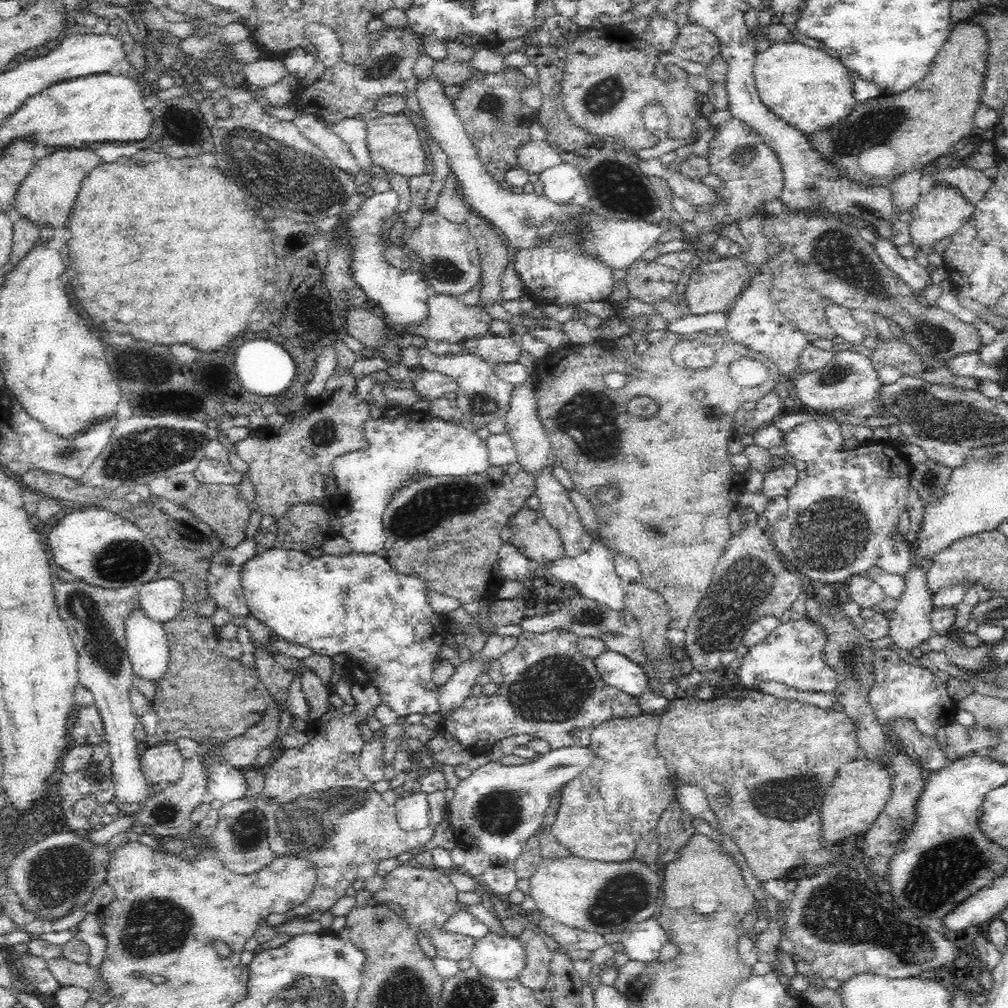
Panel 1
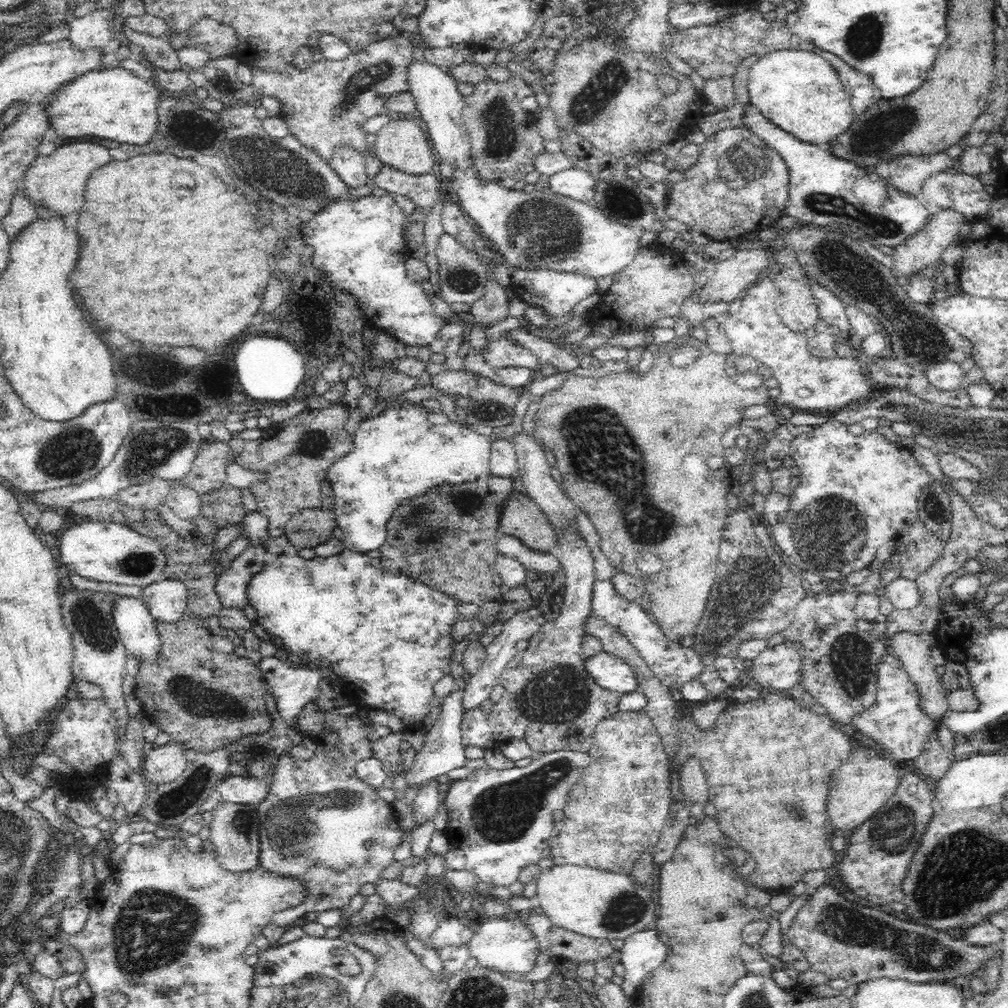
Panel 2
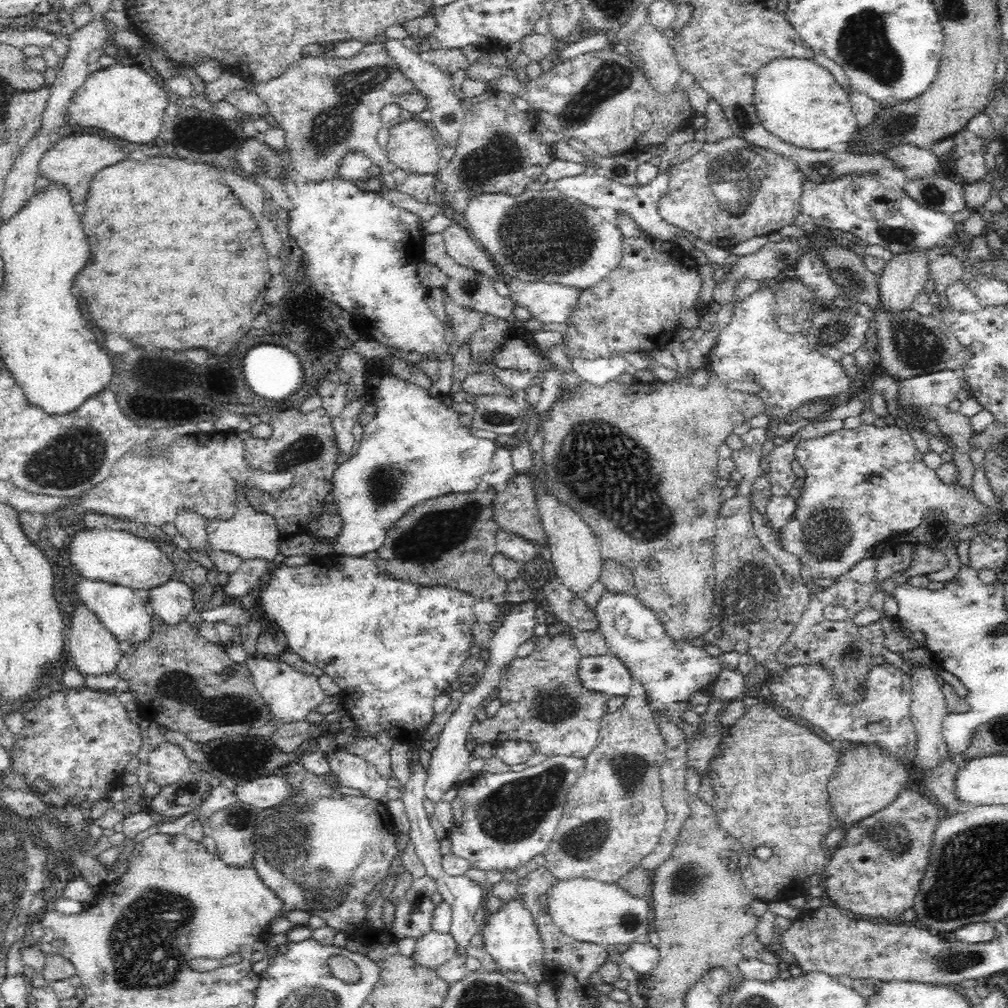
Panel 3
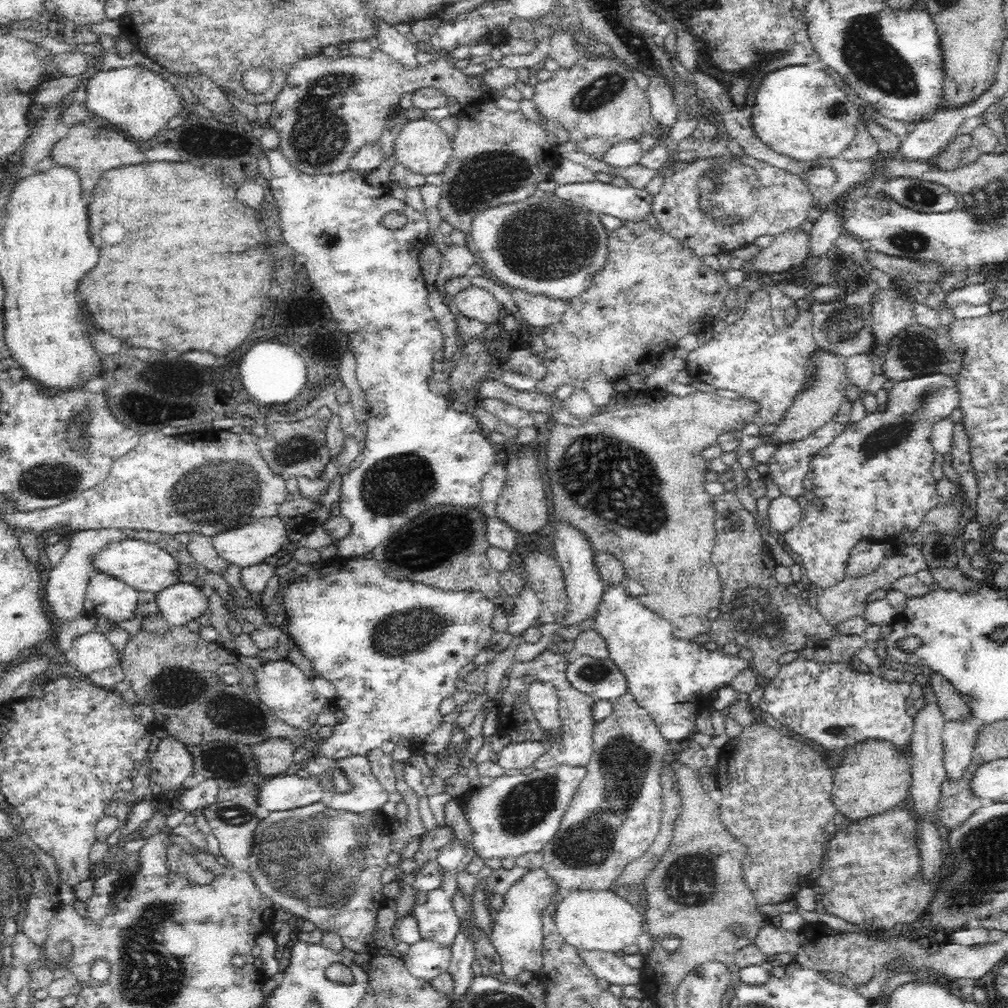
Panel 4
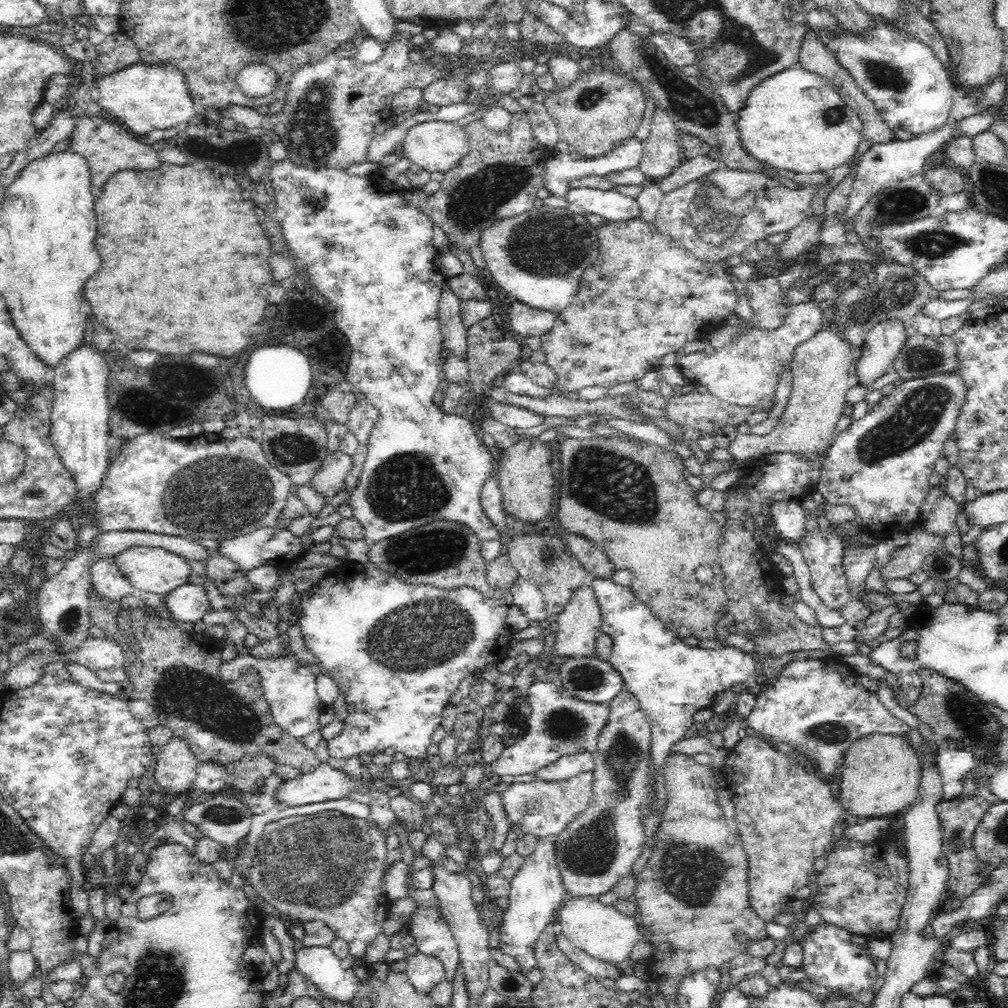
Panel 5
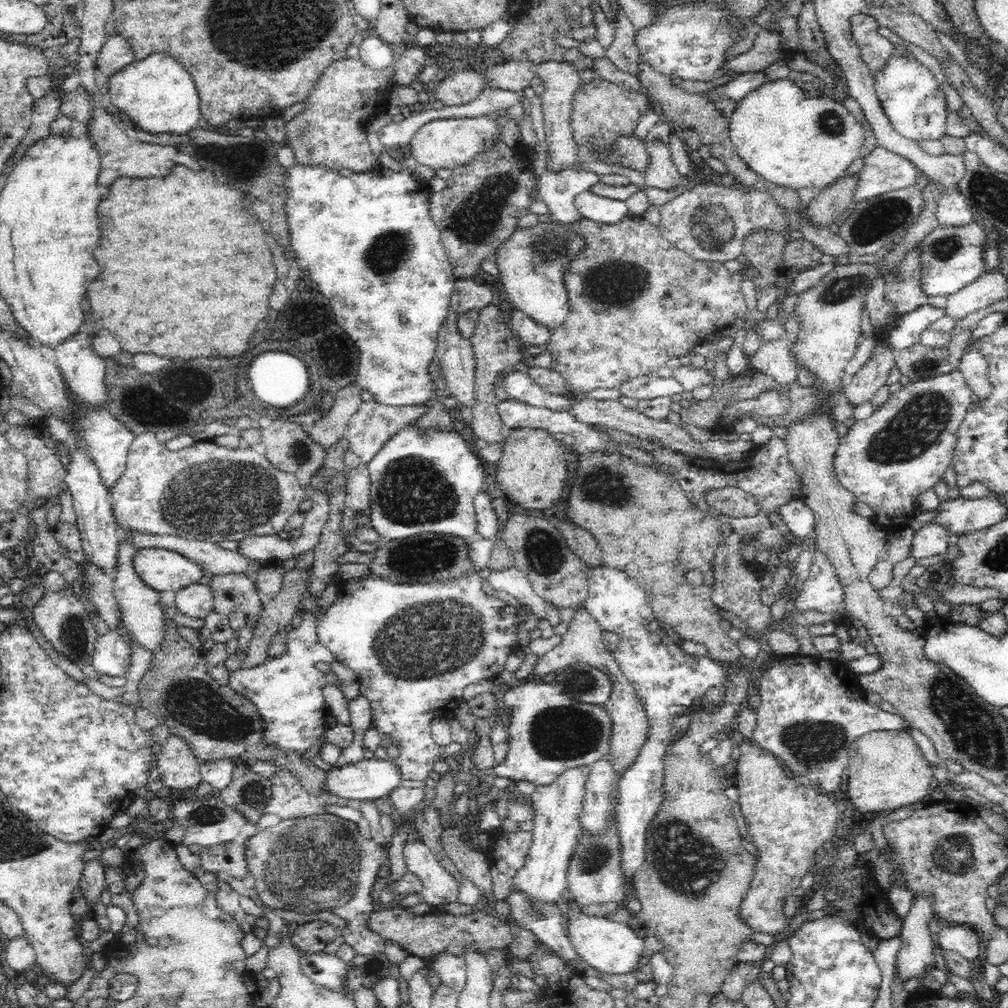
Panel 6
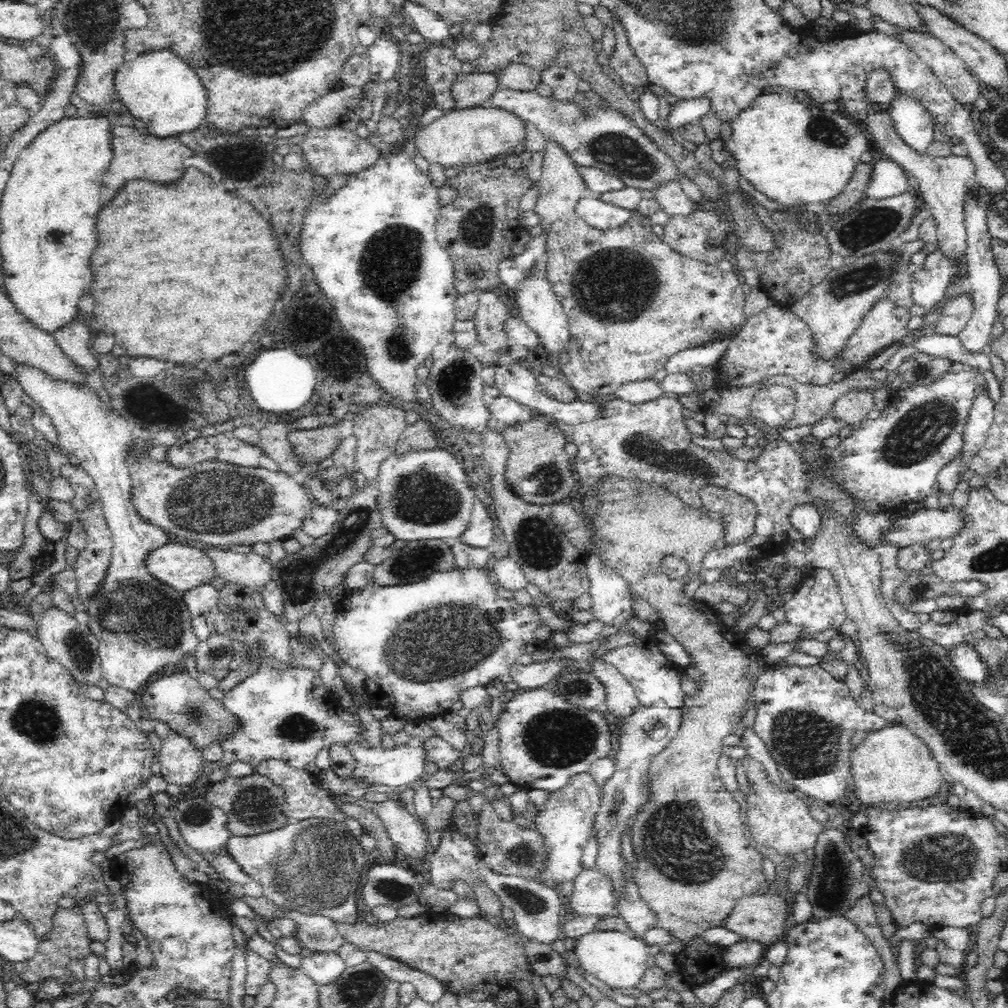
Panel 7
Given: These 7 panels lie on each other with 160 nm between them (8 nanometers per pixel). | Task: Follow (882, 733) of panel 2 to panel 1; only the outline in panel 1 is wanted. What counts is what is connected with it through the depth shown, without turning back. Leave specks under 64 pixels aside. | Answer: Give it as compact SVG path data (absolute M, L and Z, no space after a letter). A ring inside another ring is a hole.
M888 647L874 652L872 661L875 681L868 694L868 703L878 722L886 724L892 719L914 719L920 732L934 737L938 728L947 727L955 720L960 710L958 704L950 698L945 682L927 667L908 664Z

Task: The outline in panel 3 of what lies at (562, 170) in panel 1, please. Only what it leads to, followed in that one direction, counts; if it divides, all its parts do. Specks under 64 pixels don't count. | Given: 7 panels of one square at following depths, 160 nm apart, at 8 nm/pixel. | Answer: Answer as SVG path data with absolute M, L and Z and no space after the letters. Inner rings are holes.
M588 170L579 175L572 175L571 177L560 178L555 182L555 188L558 189L565 197L572 197L576 201L583 202L592 206L598 216L602 216L606 222L616 225L616 219L618 211L624 211L630 215L635 223L648 235L652 235L654 238L658 238L663 241L674 240L678 236L686 236L692 240L696 249L704 252L708 260L711 263L715 263L721 267L727 269L728 265L725 260L729 257L730 249L726 249L720 246L714 246L701 238L696 237L692 232L669 224L663 220L663 217L659 214L658 206L660 199L668 192L668 186L670 184L670 175L658 174L654 180L651 180L648 184L638 184L636 186L626 186L620 184L615 180L610 180L605 176L599 174L591 174Z

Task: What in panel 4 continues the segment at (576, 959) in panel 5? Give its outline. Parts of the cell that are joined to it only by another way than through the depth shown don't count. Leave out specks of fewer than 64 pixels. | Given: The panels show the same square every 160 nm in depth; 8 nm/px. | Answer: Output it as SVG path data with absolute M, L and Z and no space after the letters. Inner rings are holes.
M580 950L580 953L585 964L598 979L604 979L618 986L639 984L642 981L643 972L628 966L620 956L616 956L615 952Z

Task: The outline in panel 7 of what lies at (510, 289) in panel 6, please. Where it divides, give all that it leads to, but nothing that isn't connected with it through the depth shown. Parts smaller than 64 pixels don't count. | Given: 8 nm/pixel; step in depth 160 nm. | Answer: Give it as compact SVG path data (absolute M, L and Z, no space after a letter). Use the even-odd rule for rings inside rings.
M545 261L539 262L536 266L517 282L516 288L513 290L514 298L518 304L519 316L540 337L542 350L546 350L550 356L558 356L560 352L564 351L570 338L568 315L559 298L556 297L555 290L552 289Z

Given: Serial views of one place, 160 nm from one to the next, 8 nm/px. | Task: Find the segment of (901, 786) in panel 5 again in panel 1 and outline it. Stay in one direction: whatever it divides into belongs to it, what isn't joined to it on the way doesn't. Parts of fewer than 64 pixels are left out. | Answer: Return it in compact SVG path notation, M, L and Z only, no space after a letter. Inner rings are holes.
M859 756L856 760L844 764L838 770L836 780L828 788L820 812L822 840L826 842L826 846L849 843L858 832L866 832L884 810L890 800L891 792L890 773L886 772L882 763Z

